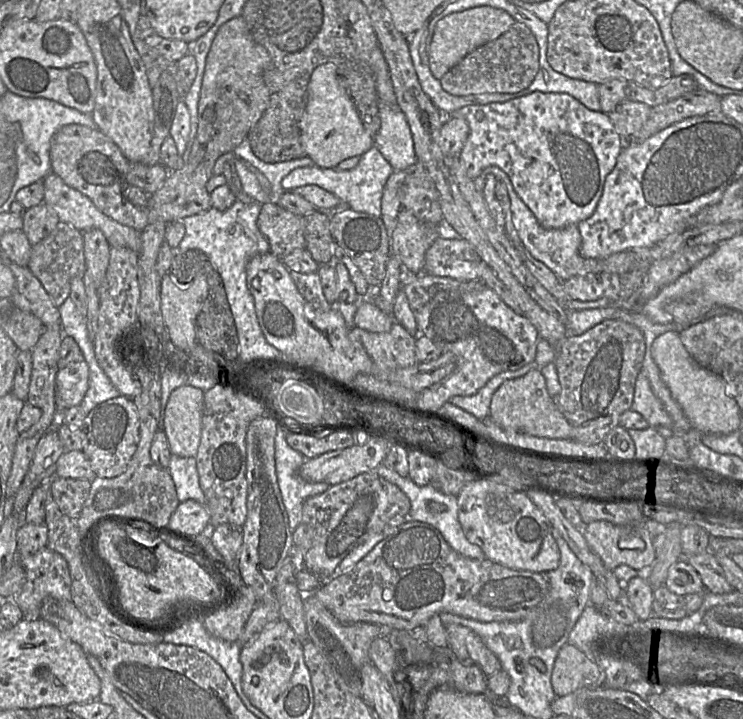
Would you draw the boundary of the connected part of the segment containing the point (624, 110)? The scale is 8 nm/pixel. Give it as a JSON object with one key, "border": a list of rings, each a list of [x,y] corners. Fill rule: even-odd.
{"border":[[[626,100],[619,103],[608,116],[618,134],[629,137],[641,129],[650,111],[651,106],[645,103]]]}

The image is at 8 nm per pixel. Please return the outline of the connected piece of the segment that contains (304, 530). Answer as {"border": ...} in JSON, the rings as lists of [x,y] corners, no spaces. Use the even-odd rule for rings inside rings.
{"border":[[[375,471],[364,472],[306,499],[292,542],[302,551],[305,569],[321,581],[326,581],[352,550],[372,535],[381,533],[388,520],[396,514],[406,517],[410,508],[409,498],[397,485]]]}

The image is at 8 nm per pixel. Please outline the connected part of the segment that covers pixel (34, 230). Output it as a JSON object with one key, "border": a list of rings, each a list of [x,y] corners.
{"border":[[[42,202],[25,211],[22,231],[29,243],[35,245],[45,239],[56,228],[59,221],[56,212]]]}

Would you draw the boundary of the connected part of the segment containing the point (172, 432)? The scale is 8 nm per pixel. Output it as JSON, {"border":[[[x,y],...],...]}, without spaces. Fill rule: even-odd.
{"border":[[[186,384],[171,392],[164,415],[164,431],[171,454],[196,457],[201,439],[203,399],[203,390]]]}

